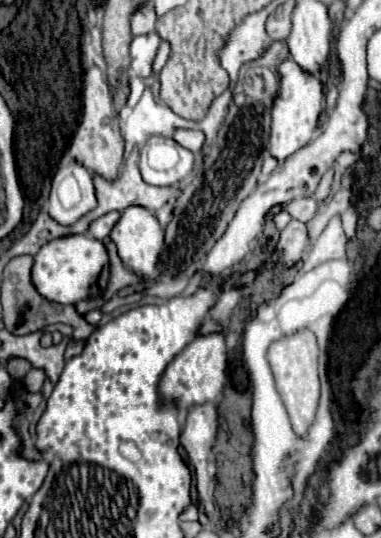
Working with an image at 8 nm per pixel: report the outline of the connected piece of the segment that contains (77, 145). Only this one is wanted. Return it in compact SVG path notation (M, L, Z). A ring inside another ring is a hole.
M91 68L85 72L83 80L83 120L71 140L69 154L73 160L83 164L87 170L93 174L105 178L105 180L115 180L121 168L123 160L123 138L121 132L111 128L111 116L115 114L111 94L109 94L109 84L105 80L105 74L99 68Z

